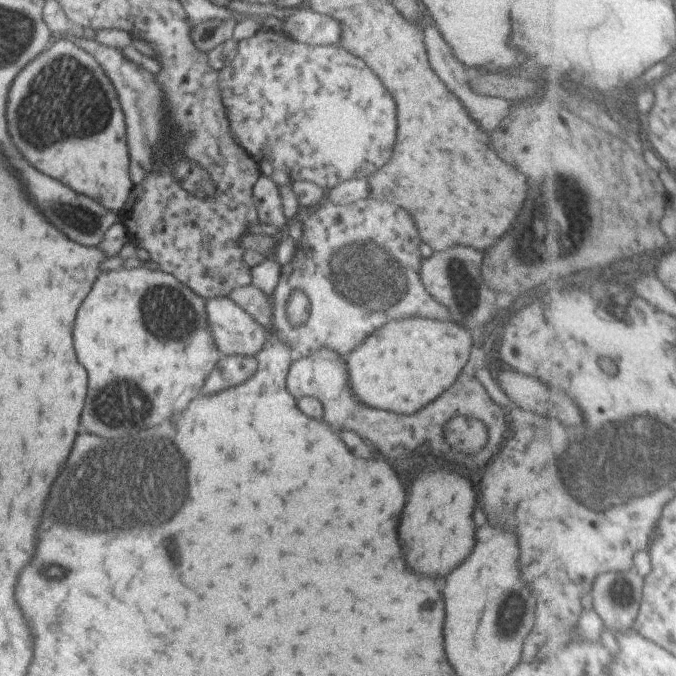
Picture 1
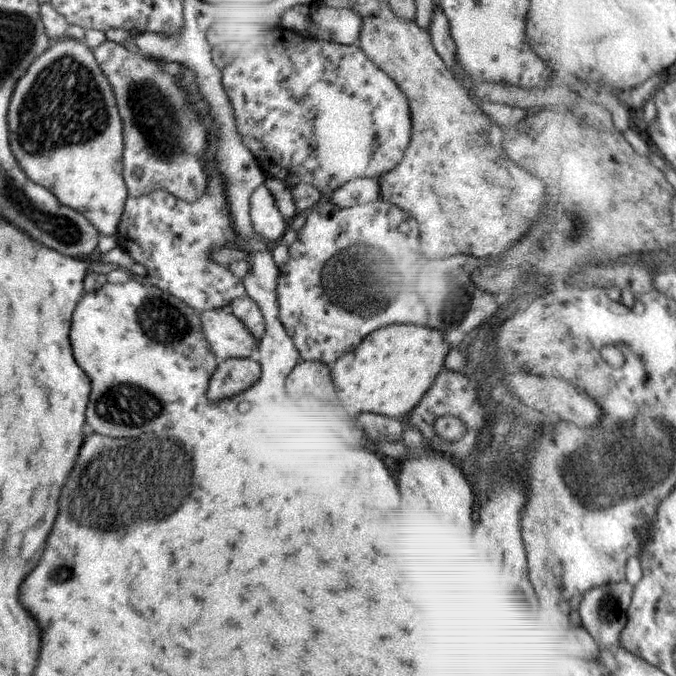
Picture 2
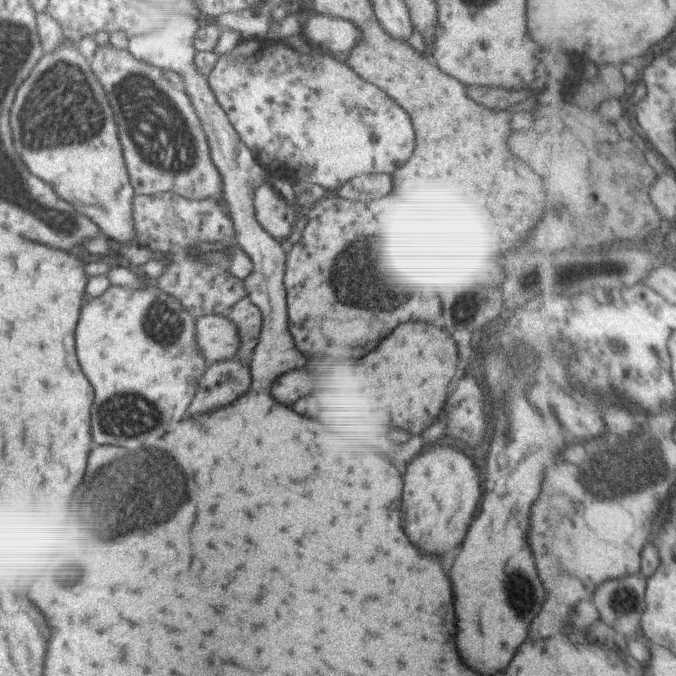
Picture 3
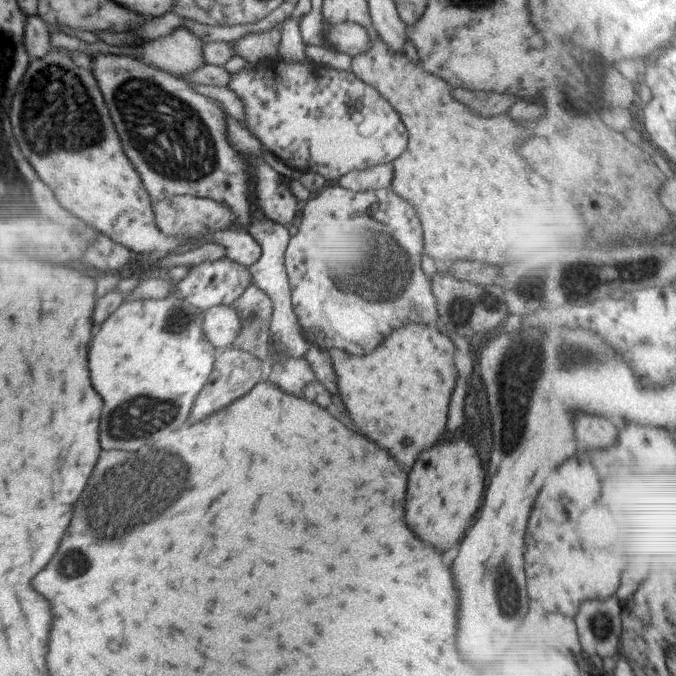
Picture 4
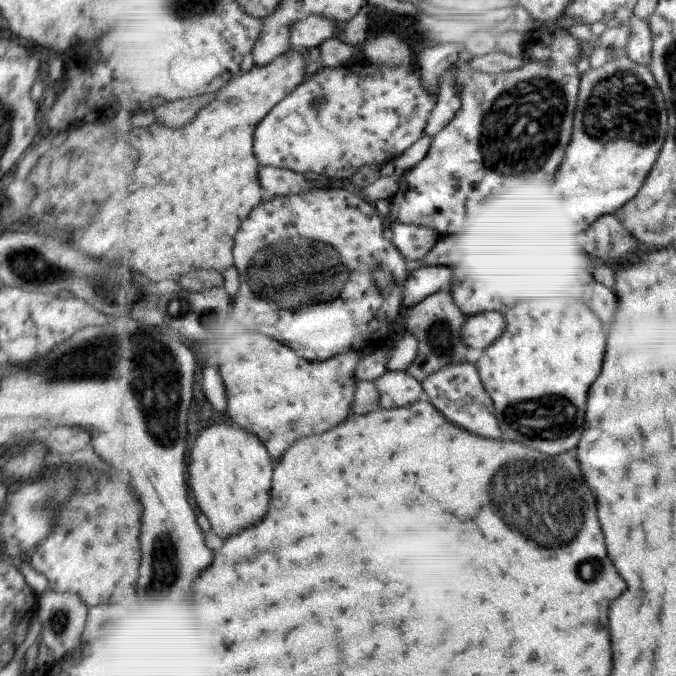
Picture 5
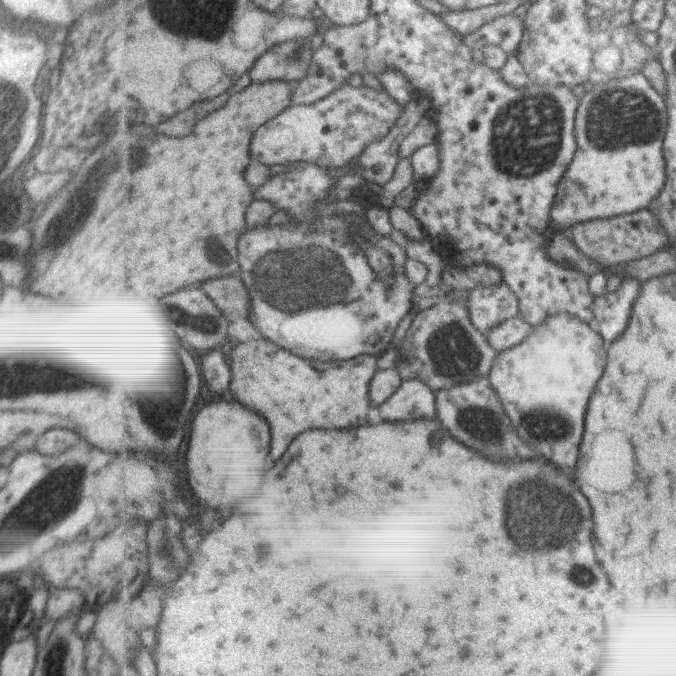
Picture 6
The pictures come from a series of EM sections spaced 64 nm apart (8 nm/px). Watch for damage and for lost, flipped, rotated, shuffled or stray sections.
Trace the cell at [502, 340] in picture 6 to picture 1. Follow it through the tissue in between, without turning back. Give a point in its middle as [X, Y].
[237, 334]

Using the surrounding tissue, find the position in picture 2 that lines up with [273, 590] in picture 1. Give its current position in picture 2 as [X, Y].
[268, 588]

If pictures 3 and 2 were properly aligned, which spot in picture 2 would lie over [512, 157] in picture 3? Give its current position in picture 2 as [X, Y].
[521, 164]

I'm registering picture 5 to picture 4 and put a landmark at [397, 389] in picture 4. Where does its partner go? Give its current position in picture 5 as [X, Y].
[280, 388]

